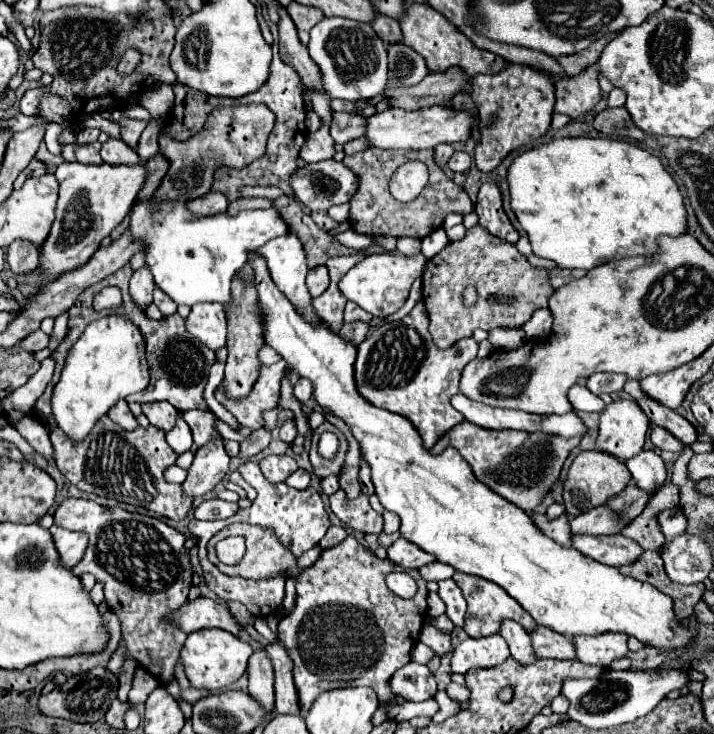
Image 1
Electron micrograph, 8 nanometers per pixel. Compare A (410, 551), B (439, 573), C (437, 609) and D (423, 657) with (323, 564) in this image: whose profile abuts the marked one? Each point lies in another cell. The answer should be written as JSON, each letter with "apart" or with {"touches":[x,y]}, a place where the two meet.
{"A":{"touches":[394,563]},"B":{"touches":[422,576]},"C":{"touches":[426,604]},"D":{"touches":[412,648]}}

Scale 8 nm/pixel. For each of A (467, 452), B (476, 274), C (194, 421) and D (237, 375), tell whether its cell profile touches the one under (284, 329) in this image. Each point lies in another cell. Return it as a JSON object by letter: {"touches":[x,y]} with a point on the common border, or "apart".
{"A":{"touches":[477,478]},"B":"apart","C":"apart","D":{"touches":[258,314]}}

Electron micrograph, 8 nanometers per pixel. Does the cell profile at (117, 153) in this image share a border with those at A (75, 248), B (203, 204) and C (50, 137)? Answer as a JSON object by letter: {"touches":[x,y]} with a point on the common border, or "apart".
{"A":{"touches":[122,164]},"B":"apart","C":"apart"}

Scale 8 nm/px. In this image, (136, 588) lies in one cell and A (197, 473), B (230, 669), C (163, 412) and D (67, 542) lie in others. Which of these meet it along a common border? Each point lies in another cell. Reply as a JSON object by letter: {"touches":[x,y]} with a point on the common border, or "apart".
{"A":"apart","B":{"touches":[182,646]},"C":"apart","D":{"touches":[75,531]}}

